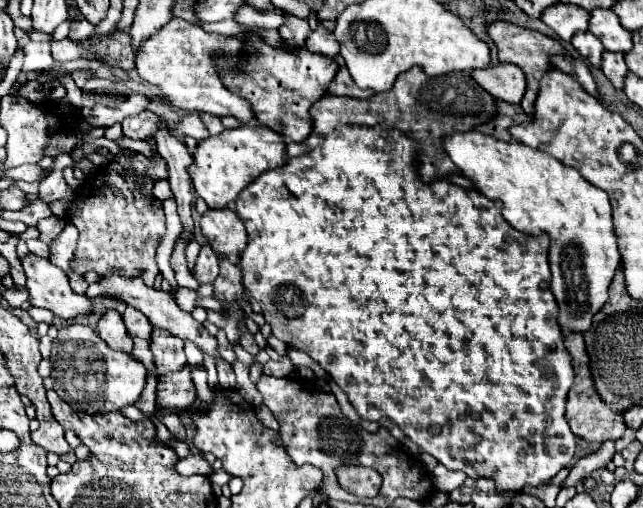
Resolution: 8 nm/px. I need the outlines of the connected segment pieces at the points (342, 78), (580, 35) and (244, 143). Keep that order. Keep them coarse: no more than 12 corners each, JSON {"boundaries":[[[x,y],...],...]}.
{"boundaries":[[[341,68],[329,92],[349,98],[371,98],[373,90],[353,86],[349,72]],[[577,32],[573,48],[601,68],[603,46],[591,32]],[[239,126],[199,140],[197,196],[225,208],[285,164],[281,134]]]}

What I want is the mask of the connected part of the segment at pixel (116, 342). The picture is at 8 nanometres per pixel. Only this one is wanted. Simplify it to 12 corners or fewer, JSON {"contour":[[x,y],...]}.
{"contour":[[119,312],[99,320],[99,336],[111,350],[133,352],[131,336]]}

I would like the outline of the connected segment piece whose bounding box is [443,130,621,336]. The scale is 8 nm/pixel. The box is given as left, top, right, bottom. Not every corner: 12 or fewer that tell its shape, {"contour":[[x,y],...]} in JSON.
{"contour":[[477,130],[443,146],[515,230],[549,236],[563,336],[621,262],[607,194]]}

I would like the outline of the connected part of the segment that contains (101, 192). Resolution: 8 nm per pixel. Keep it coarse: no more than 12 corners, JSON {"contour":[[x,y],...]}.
{"contour":[[119,154],[77,190],[73,272],[153,288],[167,166]]}

